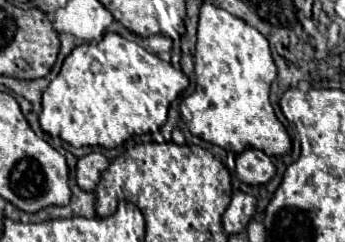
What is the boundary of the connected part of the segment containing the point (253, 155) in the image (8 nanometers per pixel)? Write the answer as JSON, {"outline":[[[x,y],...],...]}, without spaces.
{"outline":[[[245,150],[237,156],[237,178],[245,184],[267,184],[275,176],[271,158],[261,150]]]}

